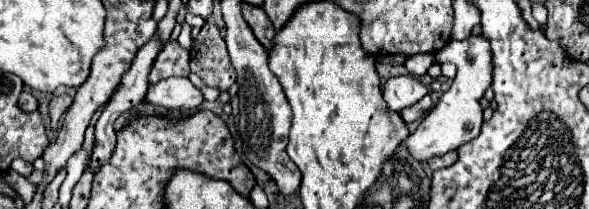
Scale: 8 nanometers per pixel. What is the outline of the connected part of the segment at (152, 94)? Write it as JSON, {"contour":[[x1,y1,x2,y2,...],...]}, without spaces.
{"contour":[[171,77,149,85,145,95,145,103,161,105,165,109,195,109,201,101,201,91,185,77]]}

